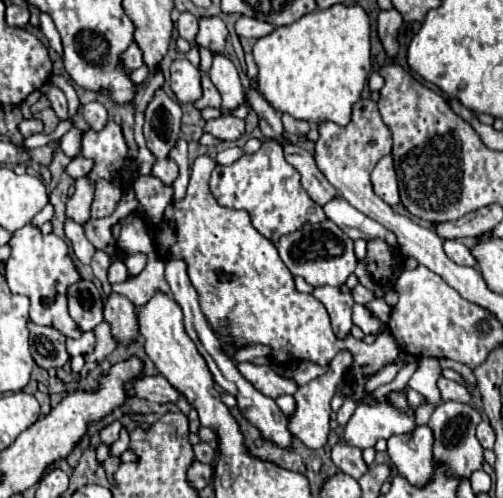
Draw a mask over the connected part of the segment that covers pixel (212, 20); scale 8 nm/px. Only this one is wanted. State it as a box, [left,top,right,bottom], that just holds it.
[196,16,228,54]

